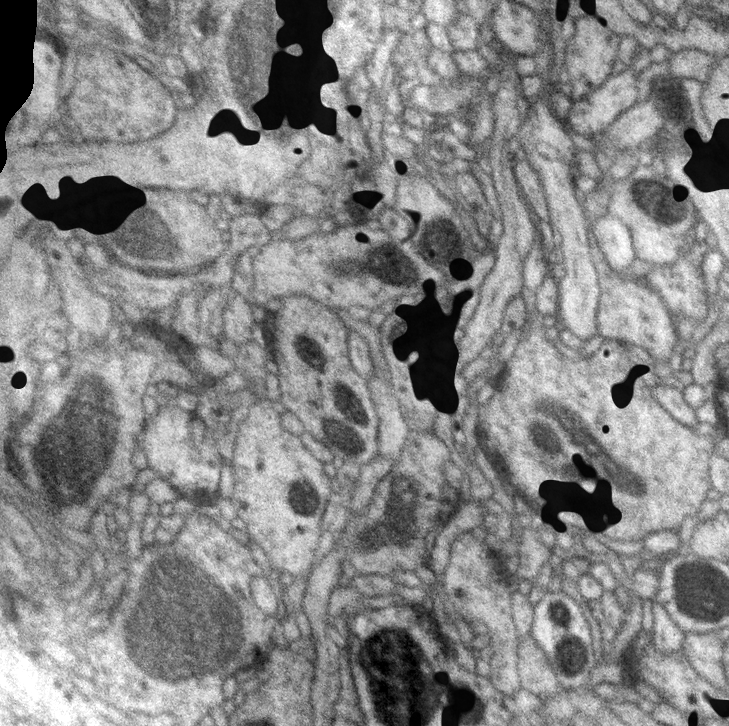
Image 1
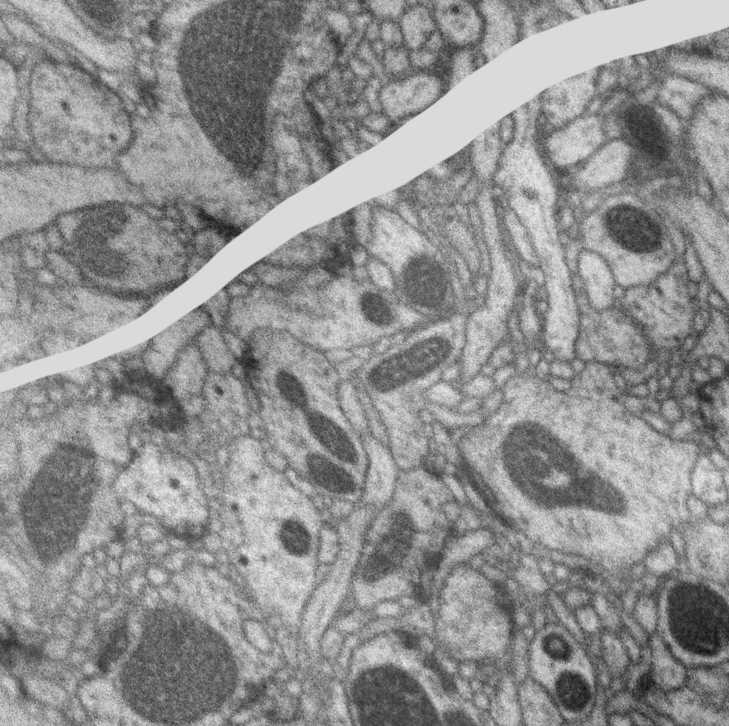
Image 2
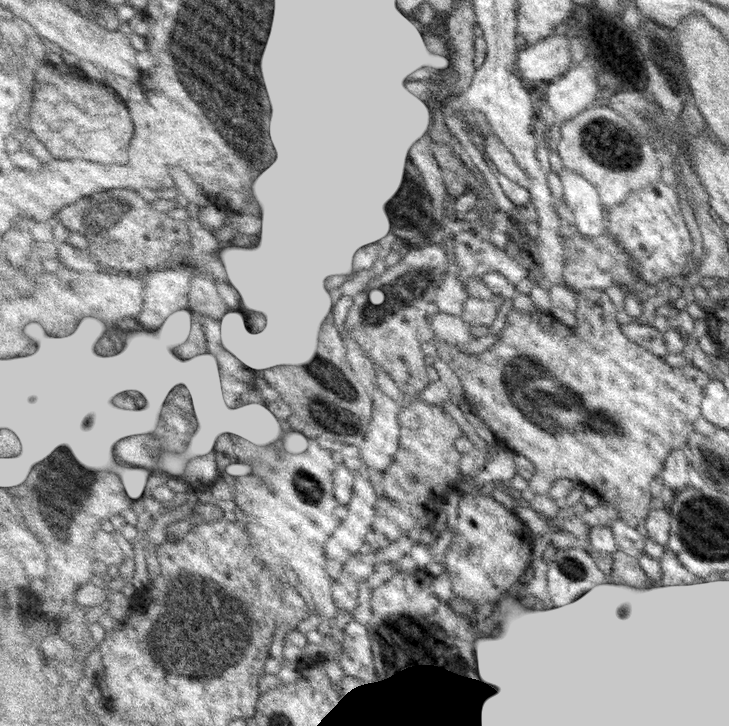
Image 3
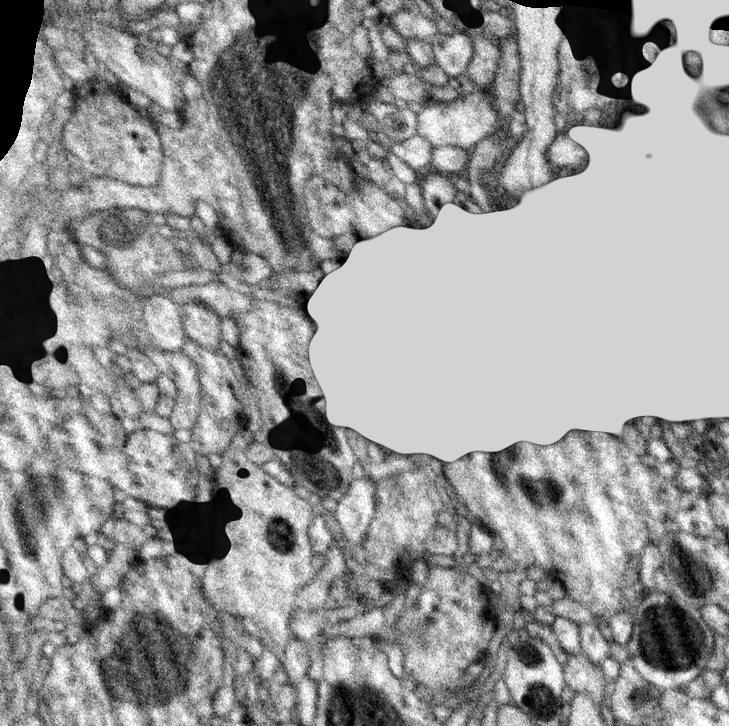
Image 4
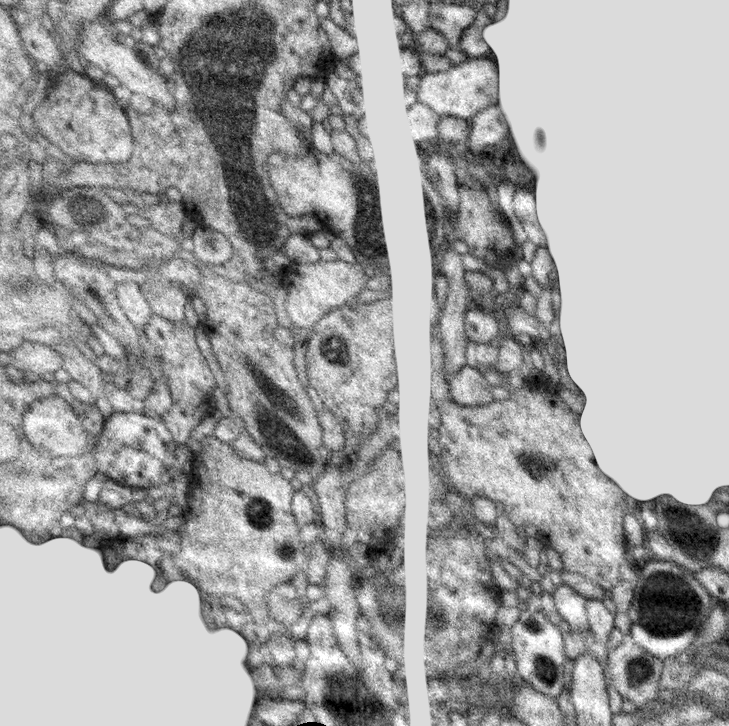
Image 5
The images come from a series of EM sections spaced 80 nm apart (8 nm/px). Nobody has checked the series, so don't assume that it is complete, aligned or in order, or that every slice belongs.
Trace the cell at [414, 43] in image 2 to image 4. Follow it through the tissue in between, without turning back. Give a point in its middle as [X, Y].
[453, 54]

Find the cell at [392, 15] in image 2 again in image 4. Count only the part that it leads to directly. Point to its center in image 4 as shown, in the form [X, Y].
[411, 24]

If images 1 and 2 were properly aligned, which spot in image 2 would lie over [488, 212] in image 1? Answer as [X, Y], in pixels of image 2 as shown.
[475, 256]

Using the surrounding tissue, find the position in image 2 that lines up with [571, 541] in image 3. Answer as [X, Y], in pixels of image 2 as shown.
[556, 619]

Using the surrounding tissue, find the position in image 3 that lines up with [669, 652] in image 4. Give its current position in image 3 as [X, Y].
[708, 544]

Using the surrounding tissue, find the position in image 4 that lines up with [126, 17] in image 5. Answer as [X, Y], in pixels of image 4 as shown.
[158, 36]

